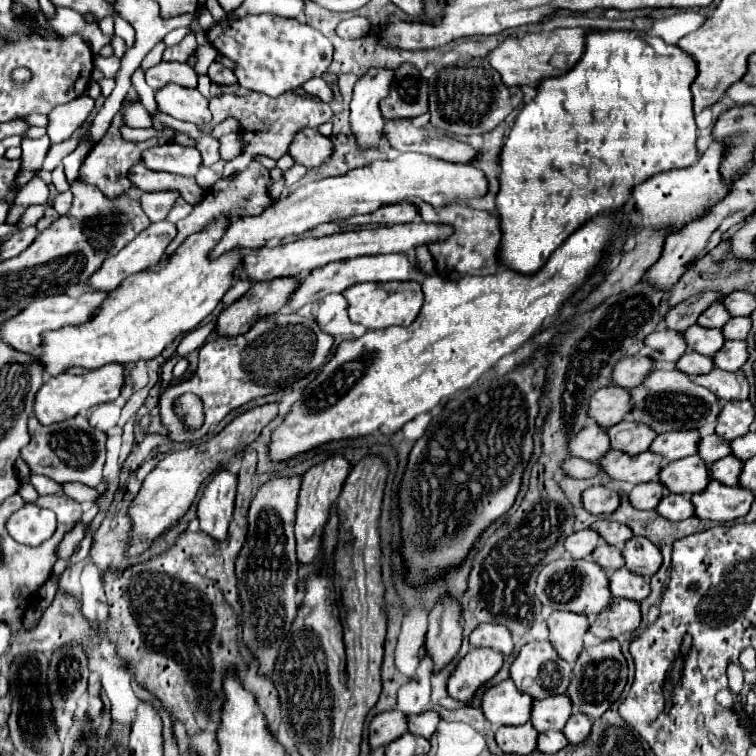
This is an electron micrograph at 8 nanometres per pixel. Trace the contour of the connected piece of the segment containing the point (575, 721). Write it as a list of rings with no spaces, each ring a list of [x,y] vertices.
[[[576,712],[564,726],[564,736],[568,736],[570,744],[580,744],[590,736],[590,730],[592,730],[590,718],[584,712]]]

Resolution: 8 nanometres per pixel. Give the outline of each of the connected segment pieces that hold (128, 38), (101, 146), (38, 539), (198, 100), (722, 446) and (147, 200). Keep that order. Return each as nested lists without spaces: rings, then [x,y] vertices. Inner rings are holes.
[[[116,18],[116,22],[114,22],[114,32],[115,35],[121,37],[124,42],[126,42],[128,48],[132,46],[132,42],[135,42],[135,31],[132,30],[132,26],[130,26],[126,20],[122,20],[122,18]]]
[[[118,112],[116,118],[112,120],[112,126],[110,126],[108,132],[104,134],[104,138],[90,150],[90,154],[86,156],[86,160],[82,162],[82,168],[80,168],[80,178],[82,178],[84,182],[88,182],[88,184],[98,186],[98,188],[100,188],[106,196],[110,196],[110,198],[120,196],[120,194],[128,192],[130,188],[134,188],[134,186],[126,180],[128,170],[130,170],[134,164],[142,162],[142,152],[146,150],[146,148],[158,144],[156,139],[140,143],[124,140],[124,138],[122,138],[122,132],[120,132],[120,128],[122,128],[124,124],[126,124],[126,122],[124,122],[124,116],[122,116],[122,112]]]
[[[24,484],[18,494],[28,502],[28,506],[10,516],[10,520],[6,522],[8,532],[20,544],[40,546],[56,532],[56,514],[32,504],[38,498],[38,492],[32,488],[32,484]]]
[[[168,84],[156,92],[158,108],[176,118],[194,122],[198,126],[208,124],[212,120],[212,114],[208,110],[208,100],[198,90],[188,90],[176,84]]]
[[[712,434],[712,436],[704,436],[704,438],[700,440],[698,454],[704,458],[704,462],[714,464],[716,460],[732,454],[732,448],[730,448],[730,442],[728,442],[728,440],[720,438],[718,434]]]
[[[168,190],[168,192],[146,192],[146,194],[140,196],[140,202],[142,202],[144,212],[148,214],[148,218],[152,222],[160,222],[160,220],[164,220],[170,214],[170,210],[172,210],[174,202],[178,200],[178,196],[180,194],[174,192],[174,190]]]

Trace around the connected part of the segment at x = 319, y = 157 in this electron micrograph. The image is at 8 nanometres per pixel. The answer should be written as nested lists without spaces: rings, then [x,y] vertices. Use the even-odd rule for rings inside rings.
[[[302,130],[292,140],[290,154],[292,154],[292,158],[294,158],[296,164],[302,164],[308,170],[312,170],[312,168],[322,166],[324,162],[328,162],[332,158],[334,144],[332,144],[330,138],[322,136],[320,132]]]

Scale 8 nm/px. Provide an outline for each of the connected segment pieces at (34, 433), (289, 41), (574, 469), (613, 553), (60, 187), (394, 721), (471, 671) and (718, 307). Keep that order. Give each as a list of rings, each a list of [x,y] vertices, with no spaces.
[[[78,414],[74,418],[62,420],[58,424],[40,426],[36,418],[28,420],[30,442],[20,450],[20,456],[30,468],[30,474],[42,474],[58,484],[80,482],[84,486],[96,488],[102,482],[102,468],[106,462],[106,432],[90,426],[88,418]]]
[[[258,14],[240,20],[224,18],[216,22],[206,36],[222,56],[236,64],[234,74],[242,88],[268,96],[280,96],[302,88],[310,78],[322,76],[332,62],[332,42],[322,32],[296,18],[282,18],[276,14]]]
[[[570,458],[568,462],[564,462],[564,470],[568,470],[568,476],[572,478],[592,478],[596,474],[602,472],[598,462],[590,462],[584,458]]]
[[[600,542],[600,546],[594,550],[592,558],[606,570],[606,572],[614,572],[618,568],[624,566],[624,556],[618,548],[608,546],[606,542]]]
[[[58,166],[54,172],[52,172],[52,184],[54,184],[54,188],[58,190],[58,192],[66,192],[70,186],[68,186],[68,180],[66,180],[66,176],[64,176],[64,168],[62,166]]]
[[[398,710],[382,712],[374,716],[374,720],[368,726],[368,744],[370,750],[376,750],[380,746],[386,746],[400,738],[406,732],[406,714]]]
[[[472,648],[456,666],[456,672],[448,680],[448,694],[454,700],[468,704],[476,690],[492,680],[502,668],[502,654],[496,650]]]
[[[714,302],[706,312],[702,312],[702,316],[698,318],[698,324],[706,328],[722,328],[730,318],[732,316],[726,310],[726,306],[722,302]]]

